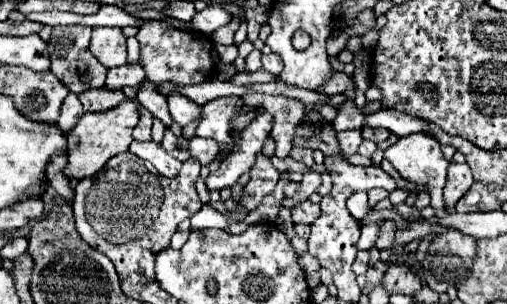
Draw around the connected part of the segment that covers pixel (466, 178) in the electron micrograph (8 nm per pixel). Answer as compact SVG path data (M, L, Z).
M450 163L448 177L446 177L446 187L444 187L444 203L446 203L448 211L454 209L454 205L470 189L470 185L472 185L470 167L466 163L462 163L462 165Z

